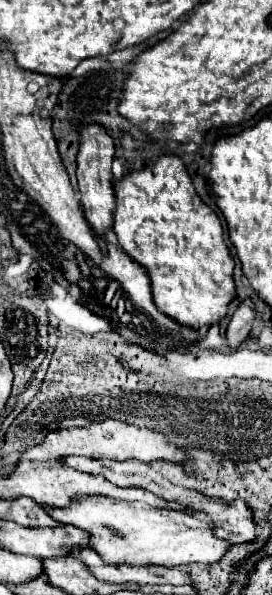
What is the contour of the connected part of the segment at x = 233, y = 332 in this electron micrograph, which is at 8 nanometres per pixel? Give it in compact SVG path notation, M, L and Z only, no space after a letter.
M241 304L235 310L235 314L233 314L231 322L229 322L229 328L227 328L227 342L229 342L231 348L237 348L247 340L253 318L255 318L255 312L247 304Z

